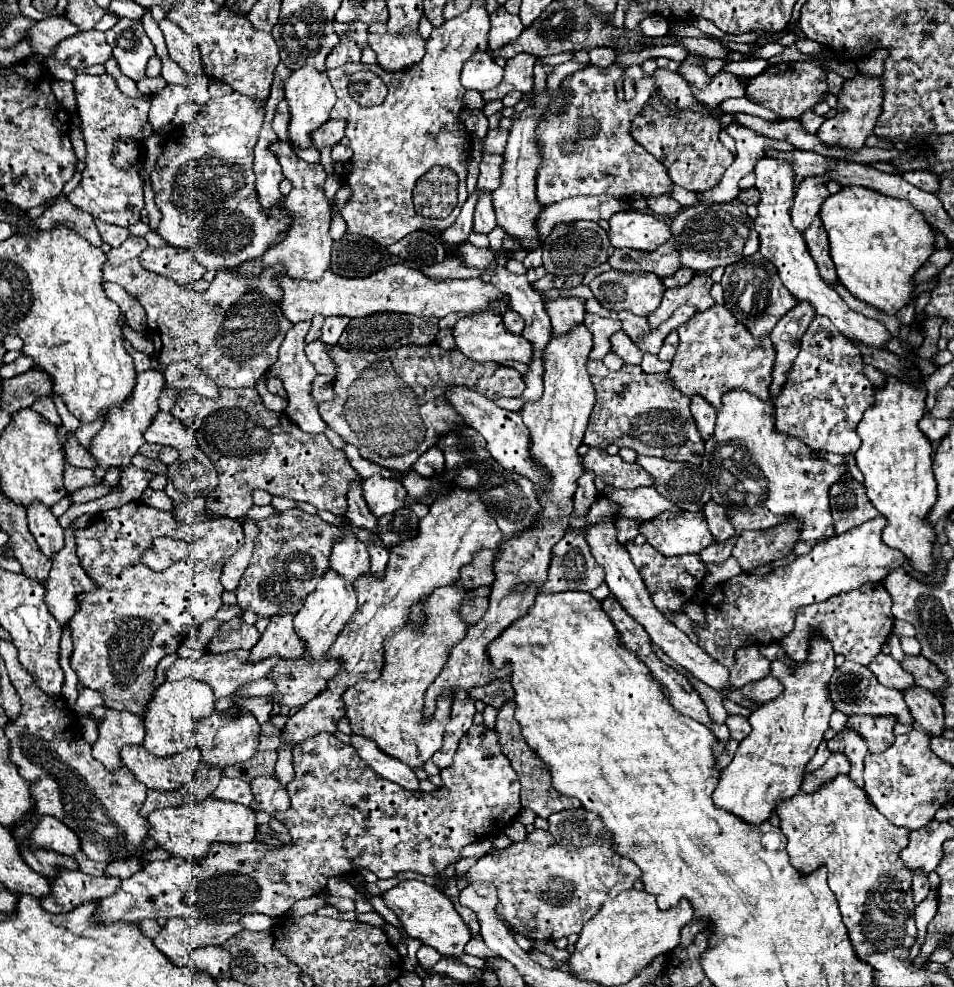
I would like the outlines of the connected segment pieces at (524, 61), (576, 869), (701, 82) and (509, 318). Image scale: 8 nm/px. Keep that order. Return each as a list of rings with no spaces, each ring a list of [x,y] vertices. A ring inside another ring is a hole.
[[[516,55],[512,57],[506,67],[504,67],[504,79],[496,89],[490,89],[486,93],[482,93],[484,101],[496,101],[502,99],[506,93],[518,89],[522,93],[528,93],[534,87],[534,63],[536,57],[534,55]]]
[[[542,829],[528,833],[526,841],[514,843],[514,845],[502,849],[498,855],[482,857],[468,871],[470,881],[476,881],[476,879],[494,881],[494,885],[498,887],[498,895],[500,895],[500,917],[510,923],[508,927],[512,931],[522,933],[524,937],[528,937],[532,941],[556,941],[560,937],[570,937],[572,933],[580,933],[584,923],[590,921],[598,913],[598,909],[602,907],[602,903],[606,899],[614,899],[620,891],[632,889],[640,875],[642,875],[642,871],[638,871],[638,867],[630,859],[626,859],[614,851],[614,839],[598,839],[590,847],[566,851],[564,847],[560,847],[554,841],[554,837],[548,831],[542,831]],[[556,879],[570,881],[574,885],[574,891],[572,893],[554,893],[552,885]]]
[[[690,55],[690,57],[686,57],[686,61],[684,61],[684,63],[680,65],[680,69],[678,69],[678,73],[680,73],[684,79],[692,81],[698,89],[706,87],[708,79],[710,79],[710,77],[704,73],[704,69],[700,67],[700,59],[702,59],[702,57]]]
[[[508,309],[508,311],[502,315],[502,319],[504,319],[504,327],[506,327],[510,333],[522,333],[524,321],[522,321],[522,317],[520,317],[516,311]]]

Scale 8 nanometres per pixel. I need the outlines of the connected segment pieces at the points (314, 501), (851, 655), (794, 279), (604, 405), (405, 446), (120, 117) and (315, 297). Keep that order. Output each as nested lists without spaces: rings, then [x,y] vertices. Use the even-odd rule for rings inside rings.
[[[254,387],[238,391],[220,389],[220,399],[216,401],[204,399],[194,391],[182,391],[170,413],[188,427],[200,449],[210,457],[210,461],[218,471],[220,479],[218,491],[214,491],[214,495],[208,497],[208,511],[212,511],[216,519],[244,517],[248,509],[254,505],[252,503],[254,489],[264,489],[274,497],[288,497],[294,501],[310,503],[316,509],[328,509],[336,515],[346,515],[348,509],[346,493],[354,481],[360,481],[360,475],[352,469],[344,451],[332,447],[326,435],[306,435],[304,431],[298,431],[298,427],[294,427],[294,423],[290,423],[290,419],[286,419],[284,413],[268,411]]]
[[[870,583],[862,589],[830,597],[828,601],[804,605],[798,609],[794,629],[780,641],[780,645],[790,659],[804,663],[810,651],[810,637],[812,633],[818,633],[832,643],[836,655],[844,655],[848,661],[856,661],[860,665],[870,665],[872,659],[882,653],[882,645],[892,633],[894,617],[890,613],[890,605],[890,595],[882,589],[882,583]]]
[[[762,157],[756,163],[754,173],[756,173],[756,189],[760,191],[760,197],[762,197],[758,203],[760,215],[756,217],[756,231],[760,233],[760,253],[766,255],[766,259],[770,259],[778,267],[778,275],[784,287],[798,301],[810,301],[816,313],[826,315],[848,339],[868,345],[868,347],[884,349],[892,337],[888,329],[884,327],[884,323],[858,315],[846,305],[846,301],[820,277],[818,267],[806,247],[806,241],[802,239],[802,233],[796,231],[796,227],[792,225],[790,207],[794,201],[794,171],[790,171],[790,163],[786,163],[784,159]]]
[[[588,361],[588,375],[596,391],[596,405],[582,439],[584,445],[606,449],[614,443],[630,447],[638,455],[694,465],[702,463],[704,439],[690,413],[690,397],[678,391],[666,373],[646,375],[638,365],[624,365],[620,371],[610,371],[602,361]]]
[[[430,343],[426,347],[406,345],[400,349],[376,351],[376,353],[350,353],[344,347],[334,345],[328,349],[328,353],[336,363],[338,373],[332,383],[334,399],[318,405],[322,419],[346,443],[356,445],[364,459],[392,471],[408,471],[410,465],[426,449],[436,445],[440,437],[464,425],[462,415],[458,415],[454,407],[444,399],[446,387],[464,385],[492,401],[498,397],[520,397],[524,391],[524,379],[516,369],[504,367],[500,363],[474,363],[472,359],[466,359],[466,355],[462,355],[458,349],[442,351],[442,347],[438,347],[436,343]]]
[[[80,73],[74,77],[78,115],[82,121],[82,133],[86,141],[86,169],[82,171],[80,185],[68,193],[68,201],[90,213],[94,219],[100,219],[110,225],[130,227],[140,221],[140,211],[144,209],[144,193],[140,181],[140,163],[134,163],[130,171],[120,171],[112,167],[112,149],[116,139],[140,139],[140,129],[148,119],[150,99],[130,99],[116,87],[116,81],[110,75],[86,75]]]
[[[388,265],[382,271],[376,271],[370,277],[364,279],[348,279],[338,277],[332,271],[326,271],[326,275],[318,283],[306,283],[306,281],[294,281],[290,277],[278,279],[284,289],[282,299],[282,311],[292,323],[310,321],[314,315],[332,317],[366,317],[378,311],[392,311],[392,313],[408,313],[418,317],[446,317],[448,313],[480,313],[488,309],[496,301],[504,301],[506,293],[498,291],[492,283],[484,283],[480,277],[476,279],[444,279],[436,281],[418,269],[410,269],[406,265]]]

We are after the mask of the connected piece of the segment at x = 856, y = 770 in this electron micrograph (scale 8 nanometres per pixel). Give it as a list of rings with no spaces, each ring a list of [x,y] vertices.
[[[842,729],[840,733],[836,733],[834,739],[830,739],[828,749],[832,753],[844,753],[850,761],[850,773],[848,777],[864,789],[864,779],[862,779],[862,771],[864,771],[864,757],[868,753],[866,743],[862,743],[862,739],[858,739],[858,735],[854,735],[854,731],[846,731]]]

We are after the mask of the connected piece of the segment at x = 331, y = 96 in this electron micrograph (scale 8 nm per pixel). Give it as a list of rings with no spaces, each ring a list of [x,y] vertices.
[[[302,67],[294,71],[290,79],[284,83],[284,91],[286,91],[286,101],[290,105],[290,125],[288,125],[290,143],[296,149],[308,149],[312,147],[312,139],[310,139],[312,131],[322,127],[330,119],[330,109],[336,103],[336,93],[328,81],[326,71],[318,73],[314,71],[314,67]]]

